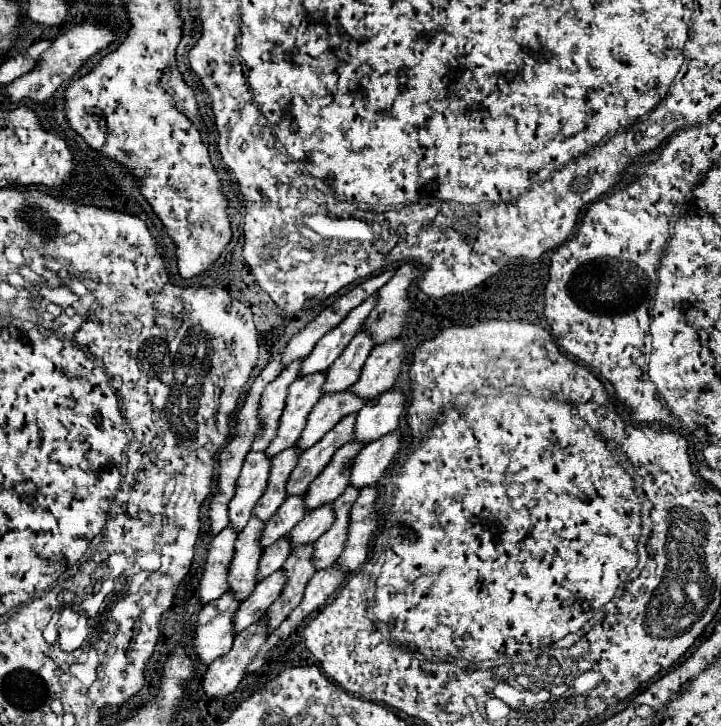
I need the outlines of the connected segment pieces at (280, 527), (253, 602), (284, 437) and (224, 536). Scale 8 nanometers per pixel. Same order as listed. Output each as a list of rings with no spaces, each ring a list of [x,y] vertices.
[[[288,496],[284,504],[278,508],[278,512],[266,522],[262,536],[260,536],[260,546],[262,550],[274,544],[278,538],[286,536],[302,518],[304,518],[304,496]]]
[[[278,570],[272,576],[264,578],[258,584],[258,588],[254,588],[254,592],[242,602],[242,608],[238,608],[238,612],[234,614],[234,628],[236,628],[234,634],[246,630],[250,624],[262,618],[268,606],[280,596],[284,582],[286,582],[286,576],[282,574],[282,570]]]
[[[318,372],[318,374],[298,378],[296,382],[290,384],[286,408],[278,424],[278,436],[264,450],[268,456],[274,458],[278,452],[290,448],[298,440],[310,410],[322,396],[322,382],[324,382],[324,374]]]
[[[232,526],[224,528],[220,534],[212,538],[198,588],[200,604],[218,600],[222,594],[228,592],[226,576],[228,576],[230,558],[234,556],[234,540],[236,540],[236,532],[232,530]]]

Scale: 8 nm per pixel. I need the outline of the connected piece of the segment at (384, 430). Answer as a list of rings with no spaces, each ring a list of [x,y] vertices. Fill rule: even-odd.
[[[388,390],[376,400],[370,400],[358,414],[354,424],[354,442],[370,444],[398,428],[400,414],[406,408],[402,390]]]

